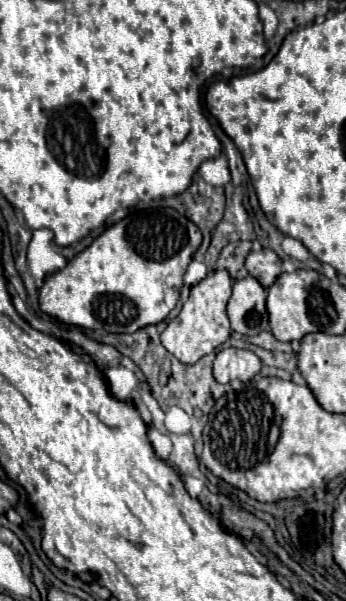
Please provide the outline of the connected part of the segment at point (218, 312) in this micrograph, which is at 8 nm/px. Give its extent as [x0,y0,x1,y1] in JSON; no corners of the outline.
[160,270,232,364]

